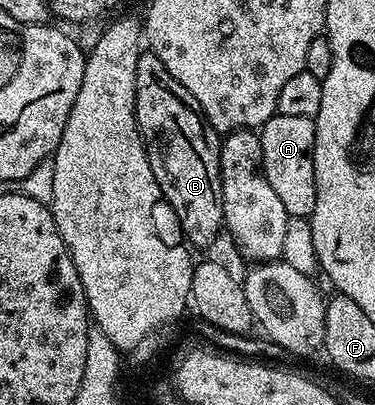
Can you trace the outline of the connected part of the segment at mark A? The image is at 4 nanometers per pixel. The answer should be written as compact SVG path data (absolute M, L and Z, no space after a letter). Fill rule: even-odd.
M281 113L273 115L258 131L261 140L261 156L263 157L263 175L269 180L273 192L285 204L285 212L293 218L310 219L313 208L317 204L317 188L315 187L315 169L313 168L313 152L315 151L315 119L305 116L285 116Z

